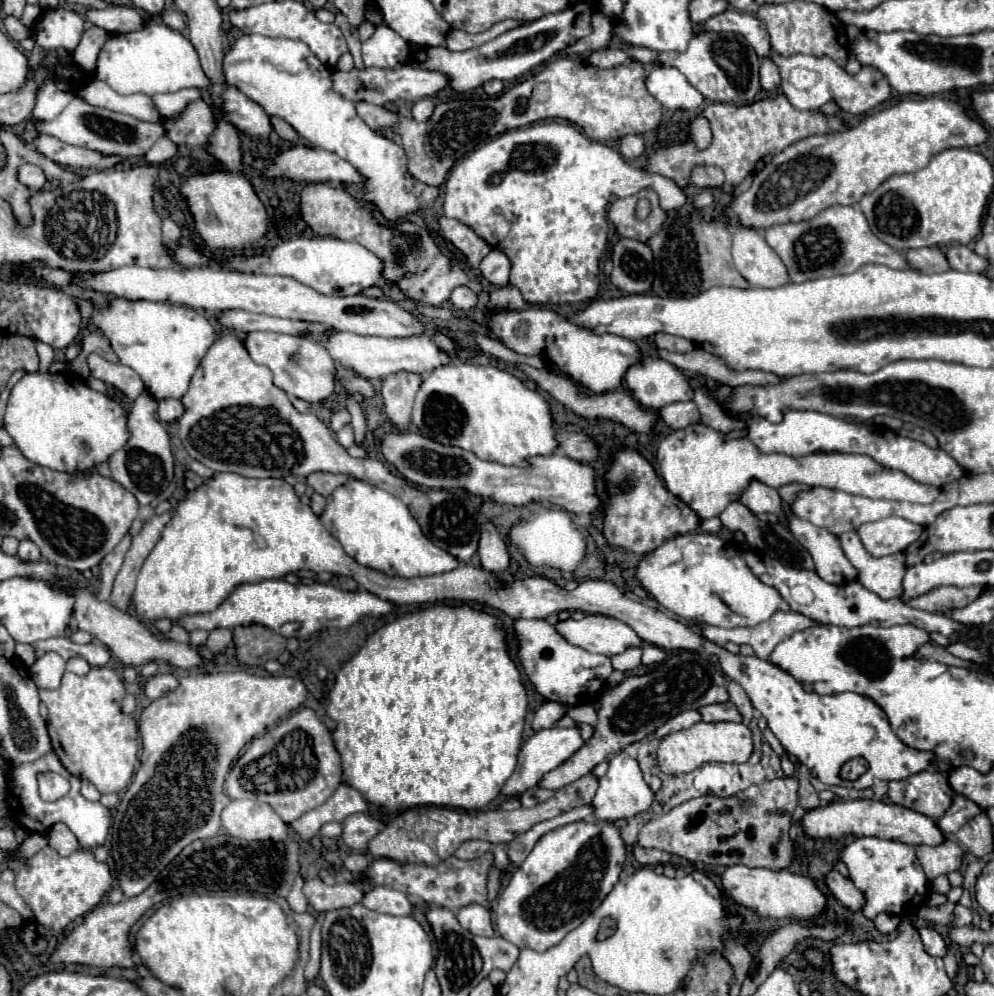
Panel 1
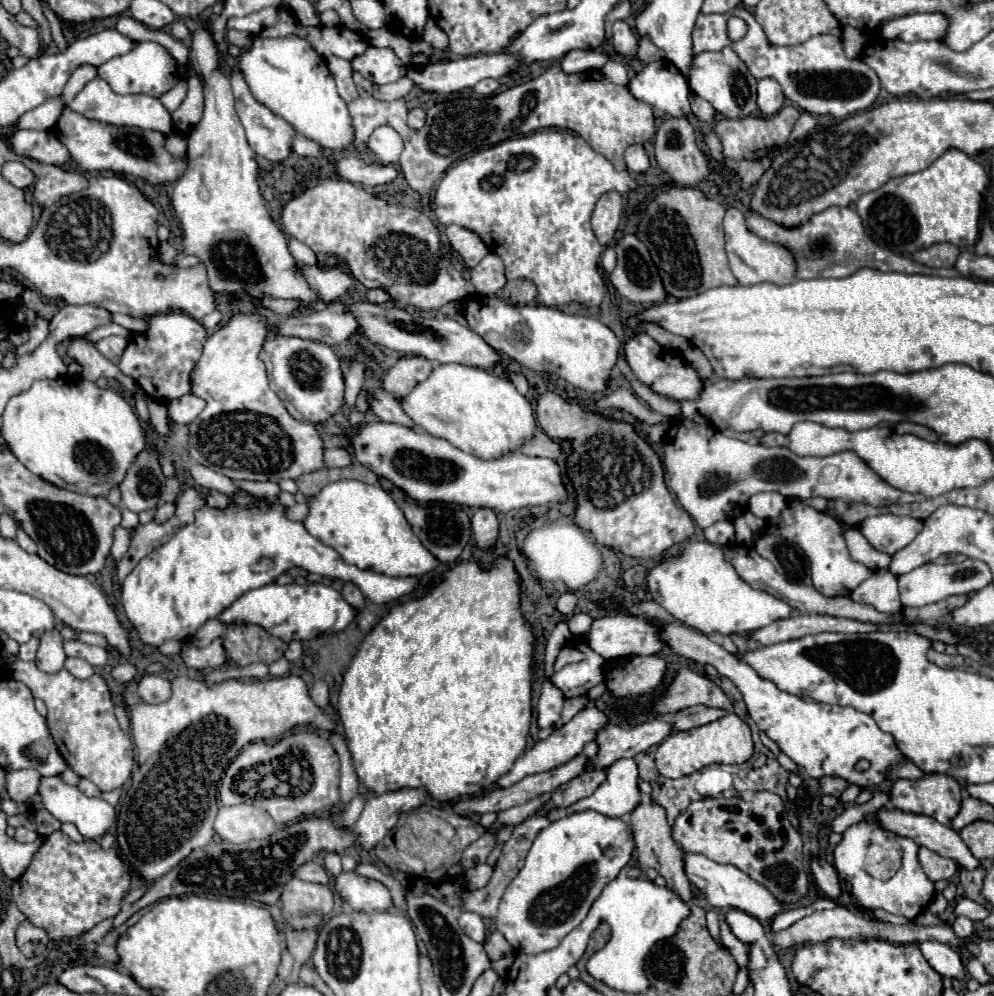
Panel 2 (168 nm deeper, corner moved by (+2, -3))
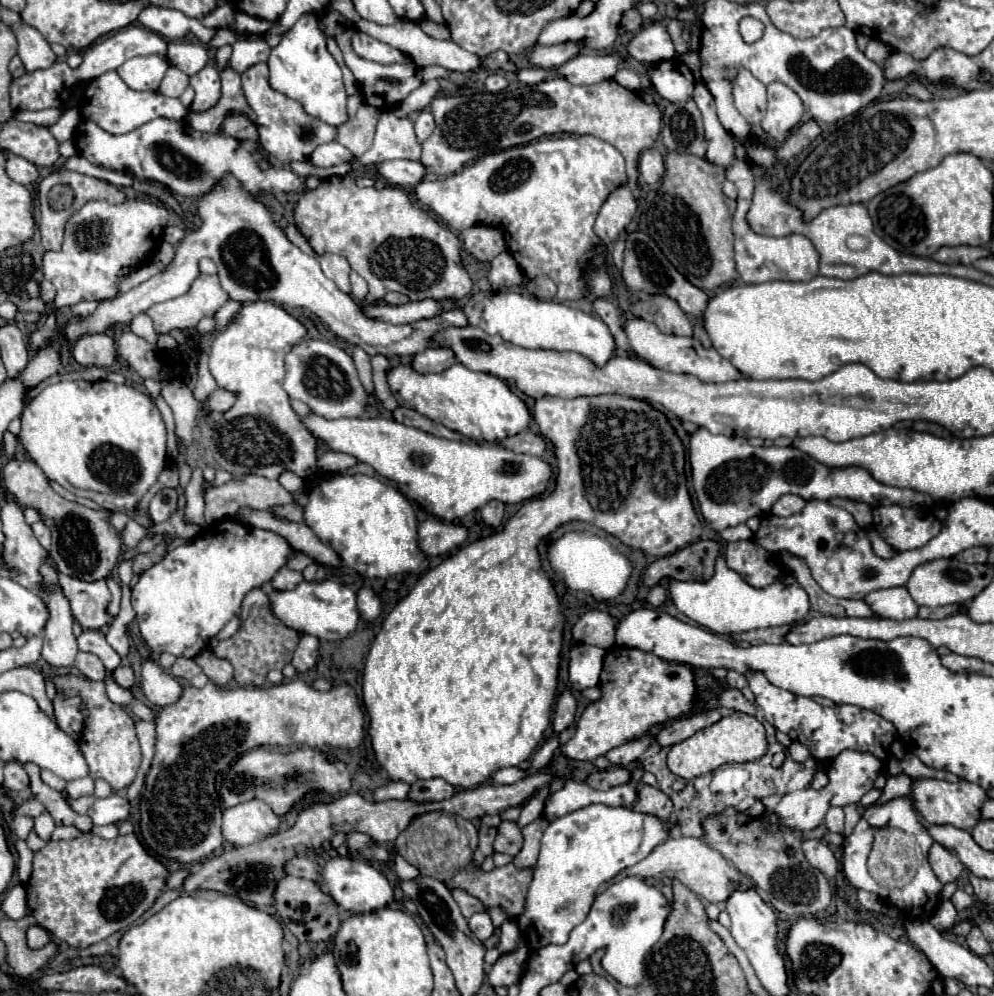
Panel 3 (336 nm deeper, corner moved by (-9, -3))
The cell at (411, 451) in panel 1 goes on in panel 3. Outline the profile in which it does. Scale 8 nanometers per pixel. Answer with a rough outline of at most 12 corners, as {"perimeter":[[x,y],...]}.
{"perimeter":[[395,419],[301,423],[441,521],[547,489],[551,467]]}

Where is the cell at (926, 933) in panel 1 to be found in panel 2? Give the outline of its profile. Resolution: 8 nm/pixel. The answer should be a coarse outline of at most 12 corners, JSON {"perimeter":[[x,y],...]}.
{"perimeter":[[940,941],[920,943],[942,977],[960,979],[960,955]]}

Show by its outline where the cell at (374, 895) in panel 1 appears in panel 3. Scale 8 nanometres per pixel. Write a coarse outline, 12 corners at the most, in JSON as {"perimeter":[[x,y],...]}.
{"perimeter":[[331,857],[319,889],[341,909],[369,913],[393,901],[385,875],[361,859]]}

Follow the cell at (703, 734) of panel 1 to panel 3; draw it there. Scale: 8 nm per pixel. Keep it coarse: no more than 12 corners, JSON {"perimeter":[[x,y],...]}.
{"perimeter":[[731,713],[673,745],[667,765],[693,779],[767,753],[765,727]]}

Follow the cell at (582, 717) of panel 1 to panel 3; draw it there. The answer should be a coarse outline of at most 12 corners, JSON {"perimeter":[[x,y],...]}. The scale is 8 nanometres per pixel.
{"perimeter":[[653,737],[623,743],[605,757],[613,765],[627,767],[647,751]]}

